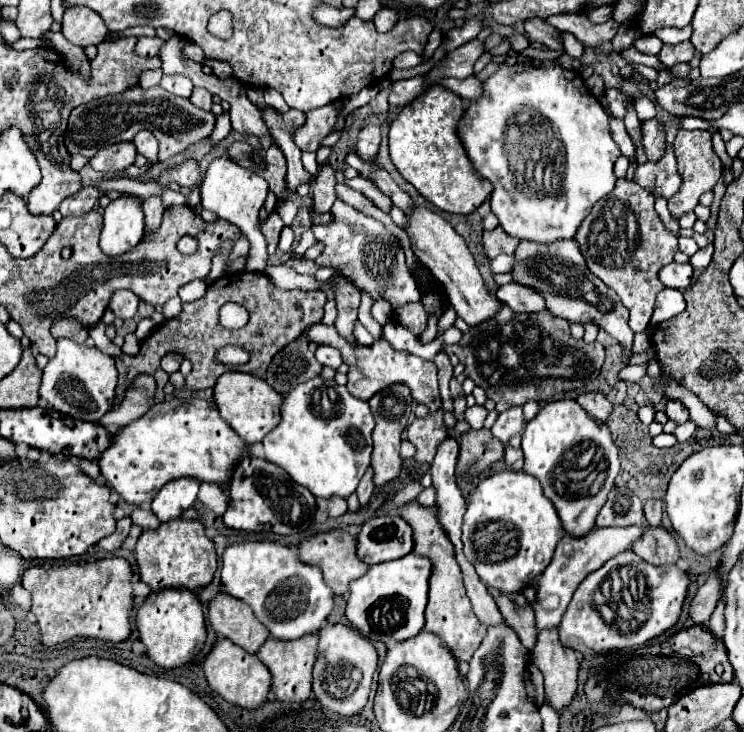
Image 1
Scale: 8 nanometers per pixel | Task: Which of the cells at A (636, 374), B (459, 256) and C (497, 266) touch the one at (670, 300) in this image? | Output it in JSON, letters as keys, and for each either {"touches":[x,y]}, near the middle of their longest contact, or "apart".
{"A":"apart","B":"apart","C":"apart"}

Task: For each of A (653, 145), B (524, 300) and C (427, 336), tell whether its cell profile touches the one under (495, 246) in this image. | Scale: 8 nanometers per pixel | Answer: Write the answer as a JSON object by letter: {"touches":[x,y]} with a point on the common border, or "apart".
{"A":"apart","B":"apart","C":"apart"}

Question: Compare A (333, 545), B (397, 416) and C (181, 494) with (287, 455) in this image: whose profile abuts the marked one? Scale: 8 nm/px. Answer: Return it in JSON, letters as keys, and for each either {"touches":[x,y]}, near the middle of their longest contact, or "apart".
{"A":"apart","B":{"touches":[371,432]},"C":"apart"}

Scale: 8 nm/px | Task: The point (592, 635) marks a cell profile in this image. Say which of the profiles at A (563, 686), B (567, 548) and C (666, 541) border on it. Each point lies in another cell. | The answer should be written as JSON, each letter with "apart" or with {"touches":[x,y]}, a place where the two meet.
{"A":{"touches":[566,645]},"B":{"touches":[585,577]},"C":{"touches":[648,561]}}

